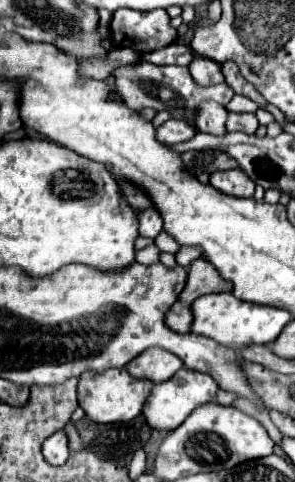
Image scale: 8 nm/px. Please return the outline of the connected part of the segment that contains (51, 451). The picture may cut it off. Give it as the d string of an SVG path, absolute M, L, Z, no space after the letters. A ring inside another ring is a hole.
M55 431L53 435L49 435L41 445L45 461L51 465L63 465L69 457L69 445L67 443L69 441L65 437L65 431Z

